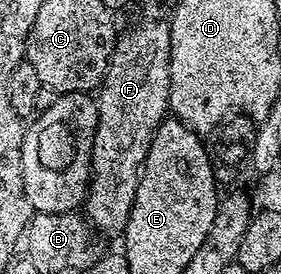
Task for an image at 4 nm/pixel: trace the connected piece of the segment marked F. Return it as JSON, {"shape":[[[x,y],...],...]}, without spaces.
{"shape":[[[148,16],[145,20],[137,22],[133,28],[128,28],[119,33],[116,49],[112,51],[112,57],[108,63],[108,69],[104,75],[104,82],[98,89],[98,107],[100,113],[98,114],[98,126],[94,134],[94,142],[92,143],[92,176],[88,179],[88,195],[84,197],[82,205],[82,212],[90,221],[93,229],[105,232],[108,236],[116,236],[116,238],[123,237],[124,227],[128,221],[130,210],[134,206],[134,194],[138,194],[138,182],[140,181],[140,171],[144,168],[146,162],[146,154],[152,145],[154,134],[158,130],[158,126],[169,115],[170,109],[168,107],[168,99],[170,98],[170,32],[172,30],[171,23],[167,19],[159,20],[156,16]]]}

